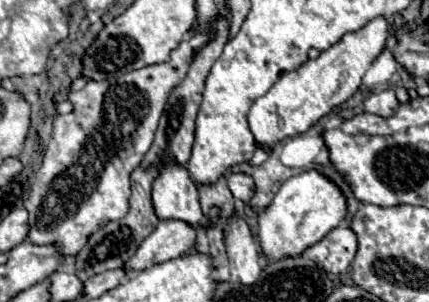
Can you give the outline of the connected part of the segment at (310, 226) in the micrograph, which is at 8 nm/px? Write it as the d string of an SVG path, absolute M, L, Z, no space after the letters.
M303 171L285 181L271 205L259 213L257 237L261 253L271 261L299 257L311 245L319 243L329 231L333 231L345 219L345 213L347 203L341 191L317 171Z

